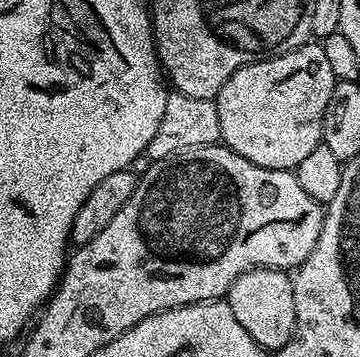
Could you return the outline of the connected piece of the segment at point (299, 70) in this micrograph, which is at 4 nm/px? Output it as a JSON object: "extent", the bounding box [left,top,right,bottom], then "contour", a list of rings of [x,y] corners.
{"extent":[214,41,337,171],"contour":[[[309,41],[303,47],[295,47],[272,59],[263,59],[238,69],[230,81],[222,85],[214,100],[223,146],[262,169],[292,171],[322,142],[326,105],[330,105],[330,93],[337,82],[323,46],[316,41]]]}

